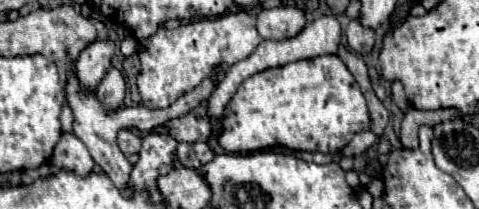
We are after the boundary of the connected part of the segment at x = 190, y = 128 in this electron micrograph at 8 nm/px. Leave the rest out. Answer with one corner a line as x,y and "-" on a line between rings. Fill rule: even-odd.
205,102
189,114
165,122
165,128
169,130
169,136
177,142
207,142
211,134
211,124
205,114

